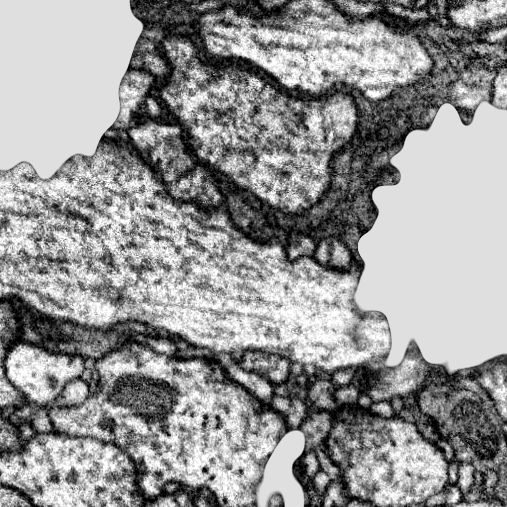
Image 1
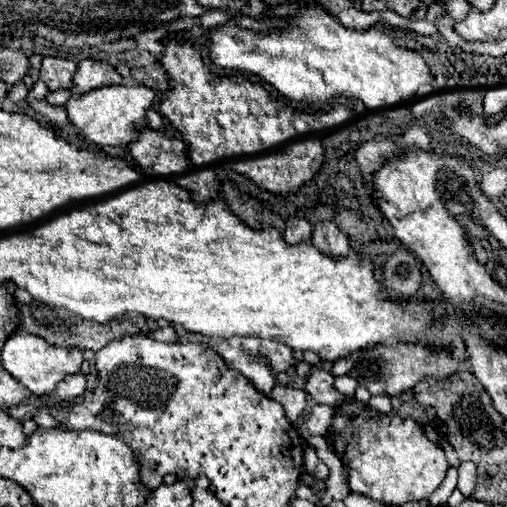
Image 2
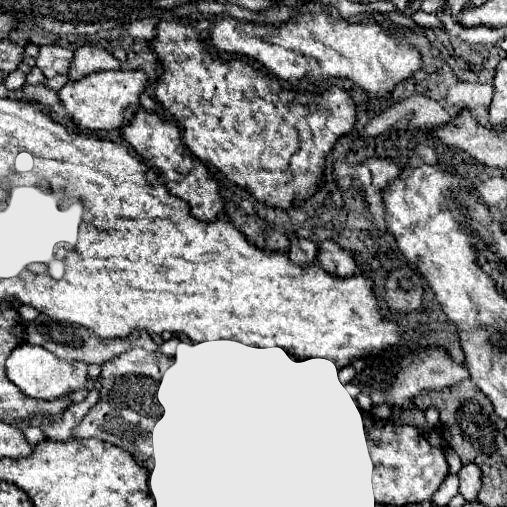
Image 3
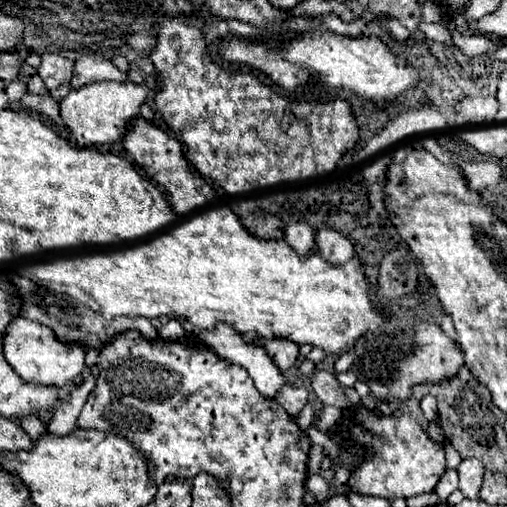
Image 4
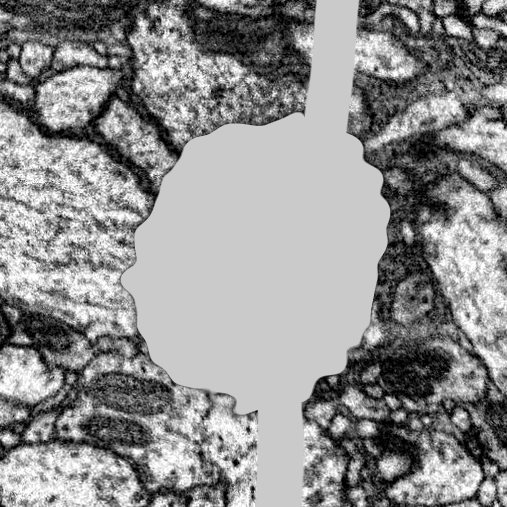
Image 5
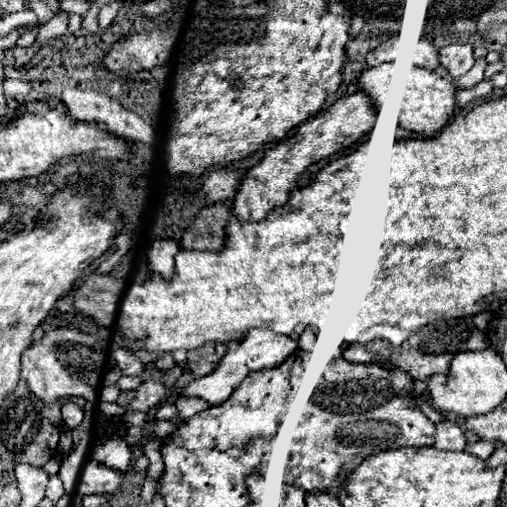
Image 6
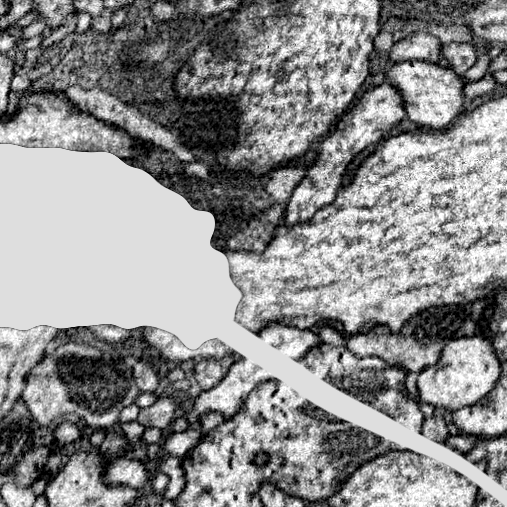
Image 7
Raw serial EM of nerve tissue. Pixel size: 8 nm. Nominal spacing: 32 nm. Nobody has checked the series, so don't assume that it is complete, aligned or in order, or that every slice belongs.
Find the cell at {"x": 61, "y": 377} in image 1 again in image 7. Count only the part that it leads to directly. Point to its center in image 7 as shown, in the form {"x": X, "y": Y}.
{"x": 467, "y": 371}

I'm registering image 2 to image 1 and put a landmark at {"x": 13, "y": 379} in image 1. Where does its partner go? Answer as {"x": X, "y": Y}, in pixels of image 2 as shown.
{"x": 11, "y": 369}

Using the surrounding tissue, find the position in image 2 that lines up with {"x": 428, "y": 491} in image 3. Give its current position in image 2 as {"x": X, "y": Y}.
{"x": 428, "y": 489}

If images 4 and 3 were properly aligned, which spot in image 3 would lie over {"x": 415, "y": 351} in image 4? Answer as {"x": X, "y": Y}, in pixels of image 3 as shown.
{"x": 419, "y": 366}

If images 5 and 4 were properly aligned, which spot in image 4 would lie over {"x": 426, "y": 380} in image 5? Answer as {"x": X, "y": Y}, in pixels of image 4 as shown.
{"x": 401, "y": 365}

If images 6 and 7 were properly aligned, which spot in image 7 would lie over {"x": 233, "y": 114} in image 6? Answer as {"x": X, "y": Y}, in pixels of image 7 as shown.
{"x": 283, "y": 111}

